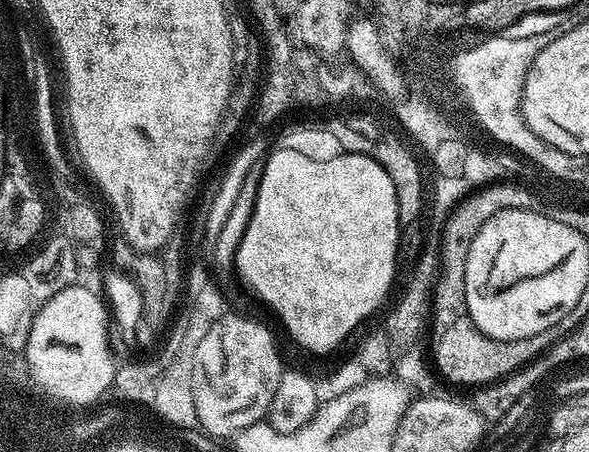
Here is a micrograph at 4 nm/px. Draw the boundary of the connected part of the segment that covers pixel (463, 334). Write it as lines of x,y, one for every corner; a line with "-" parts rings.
468,317
455,321
449,329
438,334
435,340
437,344
433,347
433,359
437,362
436,374
449,383
453,382
457,387
469,387
468,389
495,383
514,371
520,371
519,361
525,362
527,355
523,353
529,351
527,339
495,341
482,333

